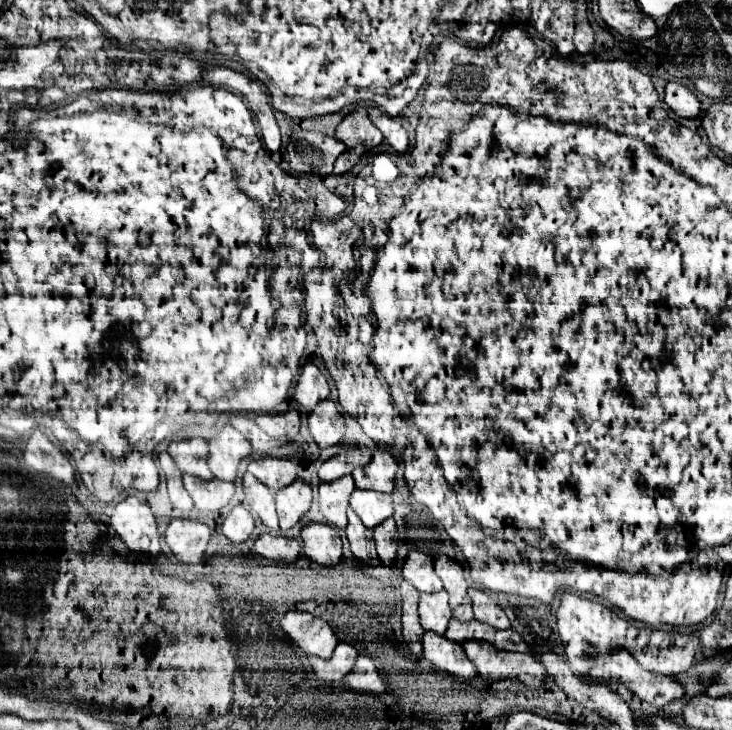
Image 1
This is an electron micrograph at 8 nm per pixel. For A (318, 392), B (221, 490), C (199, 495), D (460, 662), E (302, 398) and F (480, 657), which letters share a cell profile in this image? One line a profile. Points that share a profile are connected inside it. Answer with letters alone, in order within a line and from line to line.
A E
B C
D
F

